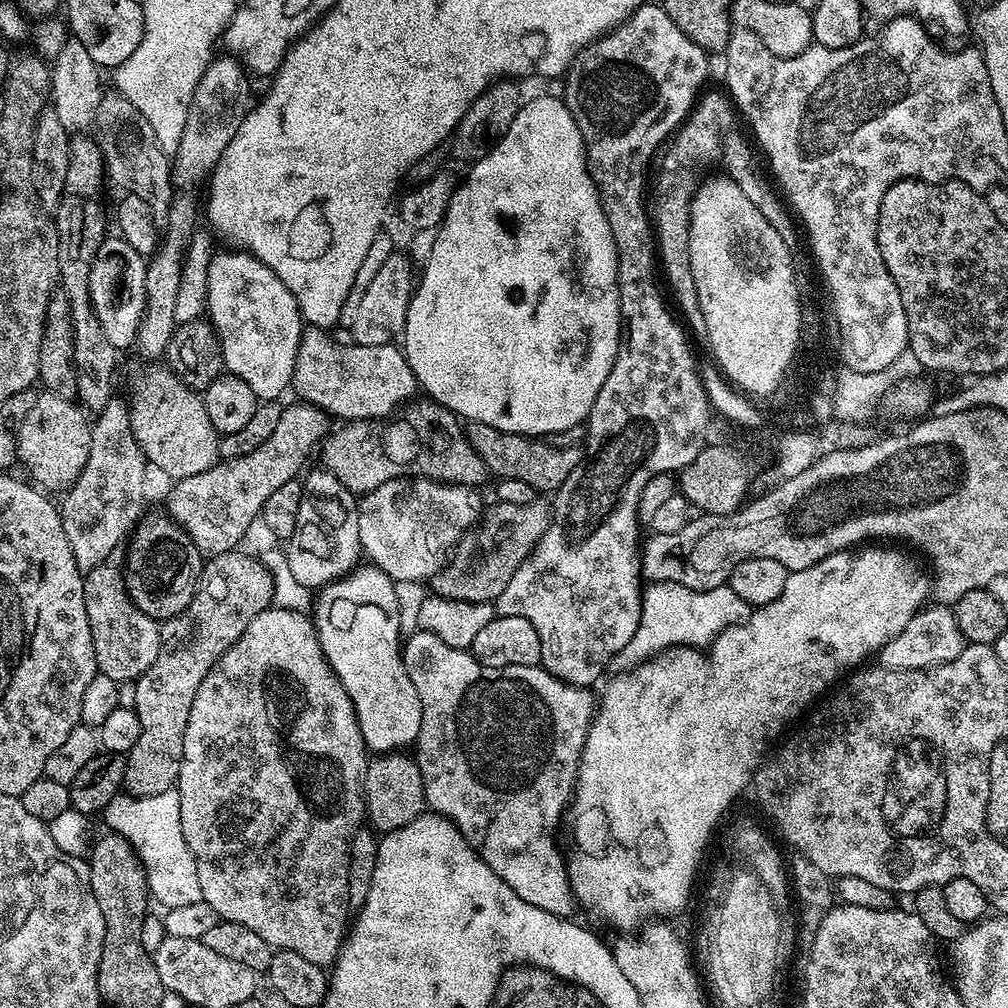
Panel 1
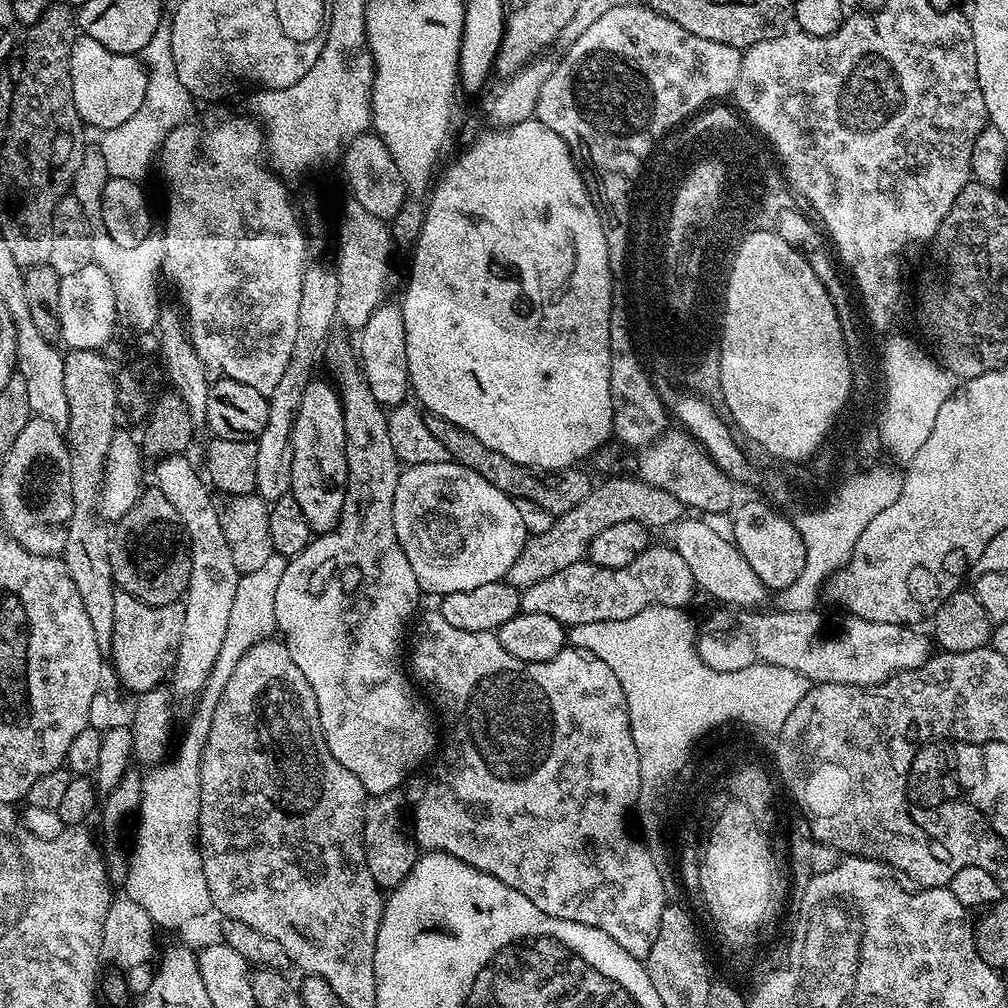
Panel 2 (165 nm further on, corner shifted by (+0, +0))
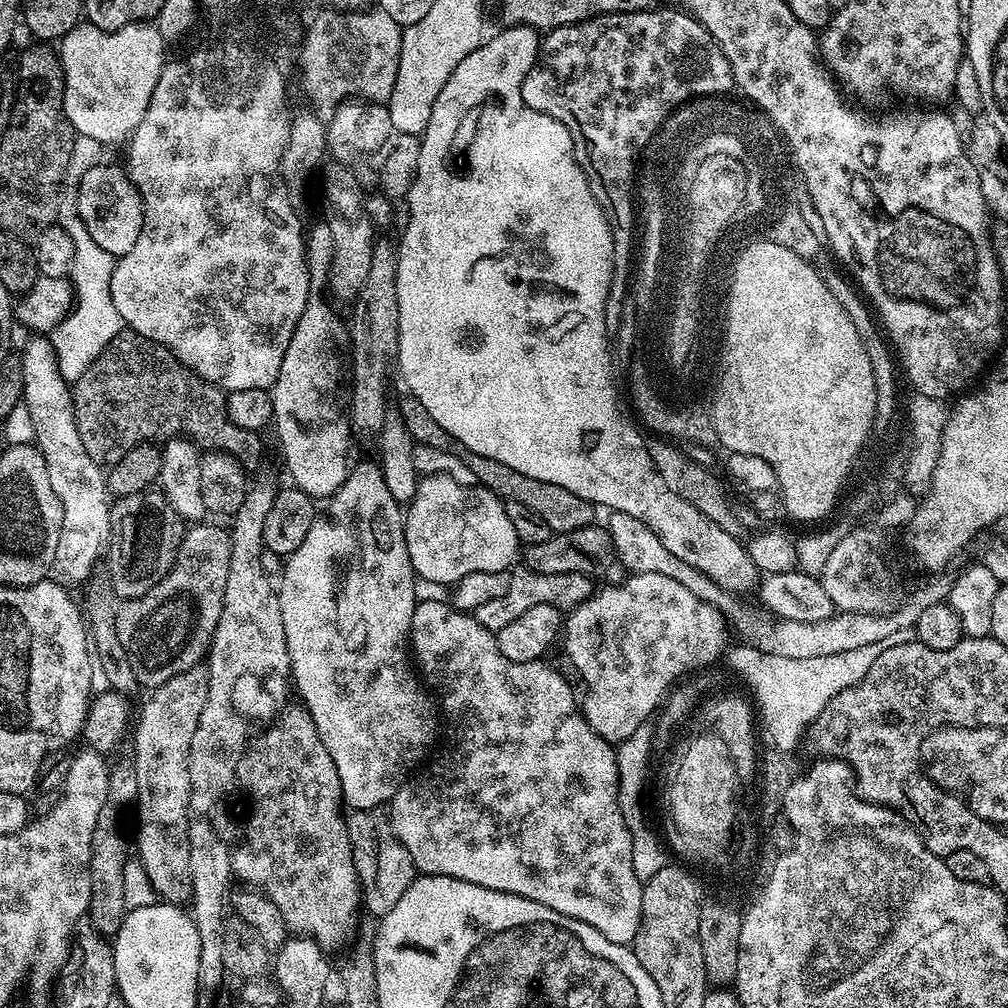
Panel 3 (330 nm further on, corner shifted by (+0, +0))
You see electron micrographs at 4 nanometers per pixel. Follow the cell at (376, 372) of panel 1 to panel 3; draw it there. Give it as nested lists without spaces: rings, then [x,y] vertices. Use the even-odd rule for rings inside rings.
[[[379,463],[360,464],[357,468],[355,465],[349,471],[346,482],[342,482],[342,486],[327,501],[327,504],[328,509],[317,515],[316,521],[310,526],[310,531],[306,533],[306,542],[302,542],[302,546],[298,546],[298,550],[291,552],[283,561],[282,575],[278,580],[282,626],[286,630],[286,646],[292,663],[290,680],[295,691],[296,688],[300,691],[300,696],[304,699],[301,700],[303,707],[307,708],[308,713],[311,714],[314,726],[318,730],[330,758],[334,758],[334,766],[338,770],[338,778],[342,782],[342,790],[344,791],[343,803],[352,810],[380,808],[391,801],[393,794],[404,785],[410,773],[417,767],[415,764],[431,750],[432,743],[436,740],[437,705],[434,703],[429,689],[422,683],[417,669],[409,663],[412,619],[418,603],[414,594],[414,586],[418,577],[412,571],[410,554],[406,550],[402,504],[391,496]]]

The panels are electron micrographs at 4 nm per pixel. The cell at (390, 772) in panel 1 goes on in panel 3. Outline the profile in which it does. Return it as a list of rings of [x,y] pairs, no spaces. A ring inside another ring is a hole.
[[[358,808],[349,811],[346,816],[348,822],[348,833],[352,843],[352,857],[356,873],[360,879],[360,890],[362,893],[362,904],[365,909],[369,908],[376,918],[385,916],[394,906],[400,904],[401,898],[407,896],[409,888],[413,887],[418,873],[406,846],[394,834],[392,822],[387,811],[380,808]]]

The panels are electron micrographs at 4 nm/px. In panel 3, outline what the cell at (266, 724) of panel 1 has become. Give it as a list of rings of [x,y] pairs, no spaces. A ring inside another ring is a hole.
[[[285,707],[257,740],[255,737],[247,745],[240,760],[238,784],[248,791],[252,809],[248,812],[248,825],[243,825],[242,839],[232,855],[232,875],[270,897],[282,913],[289,933],[310,936],[321,948],[331,950],[344,939],[347,941],[357,927],[356,911],[362,908],[360,879],[352,857],[348,822],[345,813],[340,813],[344,791],[334,758],[330,758],[307,708],[292,707]]]

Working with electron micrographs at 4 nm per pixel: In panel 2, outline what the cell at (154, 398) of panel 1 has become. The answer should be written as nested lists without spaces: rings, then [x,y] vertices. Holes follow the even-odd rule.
[[[184,454],[169,455],[157,464],[160,465],[156,468],[155,487],[166,498],[166,502],[174,506],[181,524],[184,525],[192,554],[190,582],[182,600],[184,632],[176,651],[174,692],[177,697],[192,696],[195,692],[196,696],[205,691],[211,668],[222,647],[222,640],[226,638],[226,624],[234,604],[235,591],[242,582],[242,575],[234,566],[231,548],[219,522],[220,508],[212,501],[213,493],[205,477],[201,473],[201,477],[196,473],[195,466],[184,457]]]

